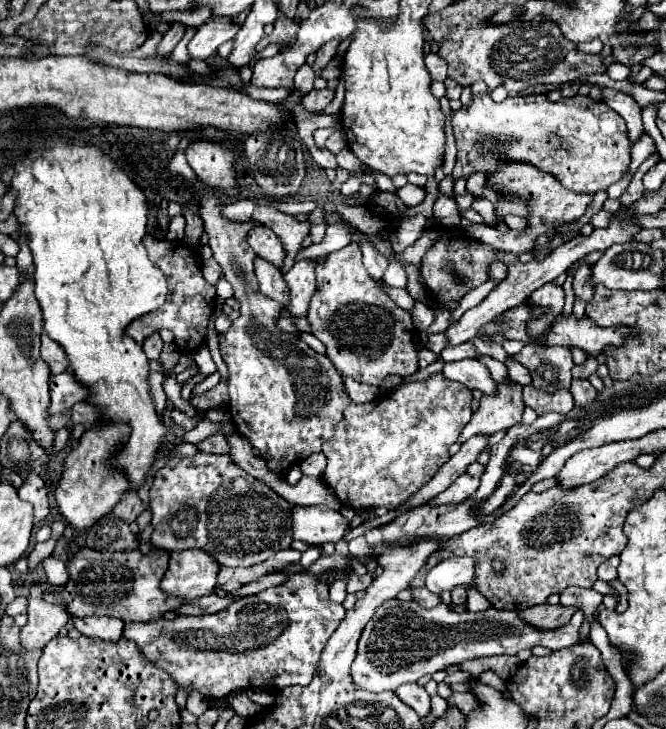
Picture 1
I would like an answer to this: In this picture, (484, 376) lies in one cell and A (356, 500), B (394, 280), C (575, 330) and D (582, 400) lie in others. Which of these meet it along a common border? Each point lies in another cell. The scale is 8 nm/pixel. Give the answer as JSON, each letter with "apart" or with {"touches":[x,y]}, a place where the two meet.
{"A":{"touches":[457,381]},"B":"apart","C":"apart","D":"apart"}

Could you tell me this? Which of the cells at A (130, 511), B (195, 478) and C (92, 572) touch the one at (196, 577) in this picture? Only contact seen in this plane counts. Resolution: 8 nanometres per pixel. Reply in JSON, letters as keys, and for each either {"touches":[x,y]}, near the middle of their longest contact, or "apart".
{"A":"apart","B":{"touches":[201,550]},"C":{"touches":[161,579]}}

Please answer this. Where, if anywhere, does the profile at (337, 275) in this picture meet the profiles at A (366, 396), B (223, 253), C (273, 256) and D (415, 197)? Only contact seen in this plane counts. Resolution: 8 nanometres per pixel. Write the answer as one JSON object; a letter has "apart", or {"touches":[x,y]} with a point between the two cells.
{"A":{"touches":[361,382]},"B":{"touches":[333,364]},"C":"apart","D":"apart"}

